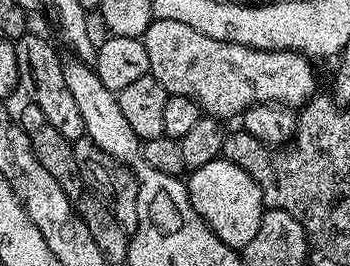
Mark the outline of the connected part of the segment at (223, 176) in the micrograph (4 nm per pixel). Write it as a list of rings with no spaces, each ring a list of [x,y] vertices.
[[[221,158],[193,169],[189,176],[185,186],[190,191],[190,201],[196,214],[200,214],[220,242],[235,250],[245,249],[246,244],[256,238],[256,230],[260,230],[260,218],[264,211],[260,186],[256,186],[256,182],[240,170],[240,166]]]

